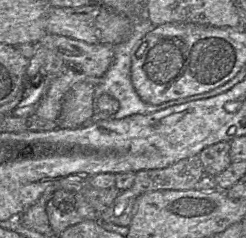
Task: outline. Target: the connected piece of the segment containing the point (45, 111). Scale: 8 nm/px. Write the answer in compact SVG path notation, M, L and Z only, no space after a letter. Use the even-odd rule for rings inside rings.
M67 66L66 69L51 82L46 95L39 103L34 115L44 120L58 121L66 93L77 83L90 82L96 86L98 80L99 79L92 79L86 74Z

